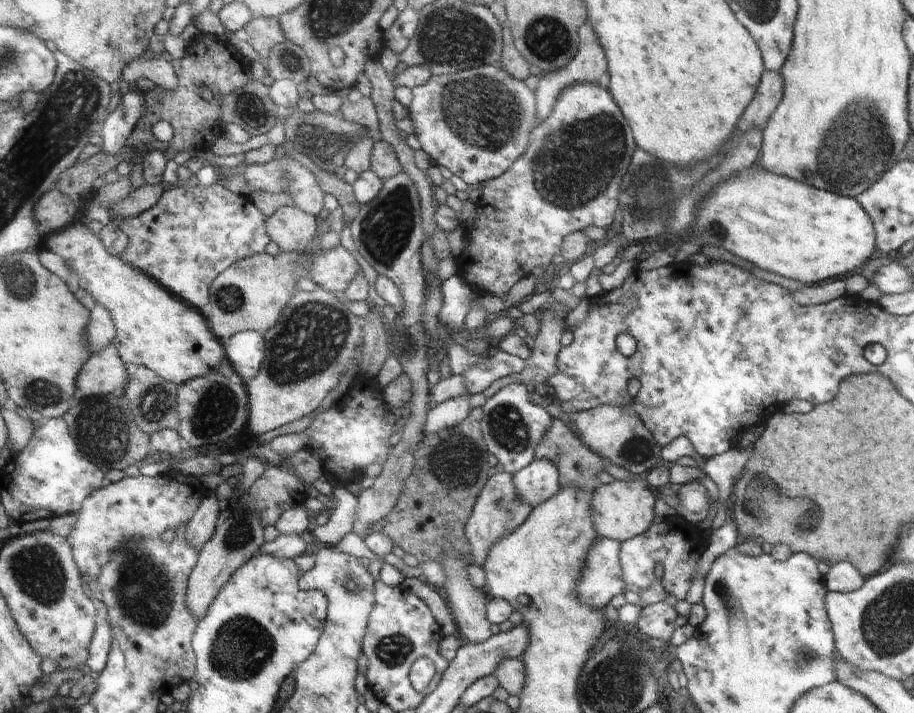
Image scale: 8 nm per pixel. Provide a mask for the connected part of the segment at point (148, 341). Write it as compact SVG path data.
M84 219L79 220L71 227L46 235L45 246L50 251L65 258L68 266L79 276L80 285L86 288L96 299L97 304L105 306L116 320L117 338L120 354L126 364L148 366L156 370L160 376L174 380L178 384L199 376L210 376L218 372L224 358L226 348L212 332L208 320L202 312L190 308L182 300L178 300L162 283L148 276L146 273L127 263L121 256L113 255L105 245L103 239L95 232L90 232L91 226Z

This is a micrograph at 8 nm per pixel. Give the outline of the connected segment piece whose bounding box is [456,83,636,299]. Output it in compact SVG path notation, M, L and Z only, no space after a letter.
M575 83L562 91L551 116L532 132L526 153L506 173L481 187L477 213L464 226L466 236L460 258L456 259L456 275L475 292L505 299L518 280L530 276L536 268L548 268L552 256L561 252L567 234L588 226L607 229L619 207L620 180L626 174L634 148L632 130L606 90L594 83Z

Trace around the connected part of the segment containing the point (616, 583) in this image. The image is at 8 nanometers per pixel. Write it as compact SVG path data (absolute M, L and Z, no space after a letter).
M600 537L587 558L586 568L582 572L582 577L579 578L578 594L582 602L587 603L589 607L595 607L597 611L608 605L614 596L627 591L620 554L621 542L608 537Z

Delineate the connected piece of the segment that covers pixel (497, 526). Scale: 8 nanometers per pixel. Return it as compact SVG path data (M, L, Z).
M511 472L496 473L487 481L486 488L479 494L478 503L474 506L474 512L467 522L466 535L471 544L474 564L482 566L488 558L488 552L494 548L507 534L518 529L528 517L533 508L519 497L514 483L514 475Z

